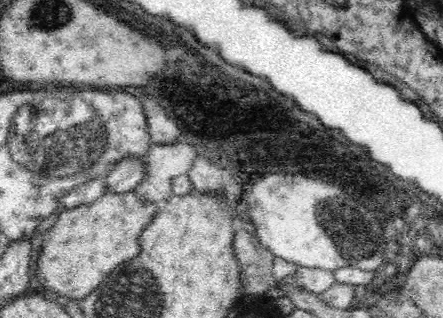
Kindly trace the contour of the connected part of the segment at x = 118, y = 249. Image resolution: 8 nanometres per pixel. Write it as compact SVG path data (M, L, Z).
M107 187L102 198L98 198L96 202L92 202L88 206L82 204L76 208L65 209L59 213L56 224L43 234L44 240L42 240L43 244L37 259L37 278L40 284L50 292L59 294L61 301L84 300L116 267L140 254L140 235L144 228L152 222L154 214L159 211L160 205L144 202L135 191L114 194L107 190Z

